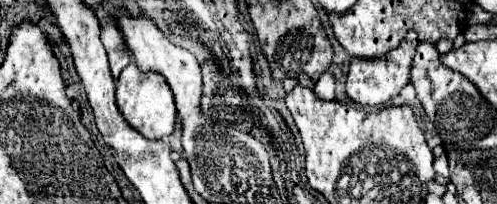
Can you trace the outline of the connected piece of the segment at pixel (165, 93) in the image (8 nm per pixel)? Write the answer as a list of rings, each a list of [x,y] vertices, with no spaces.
[[[129,63],[117,79],[117,107],[127,119],[127,123],[147,139],[165,141],[173,133],[175,123],[177,123],[177,109],[175,109],[173,93],[165,77],[157,73],[141,73],[141,69],[137,69],[135,63]]]

